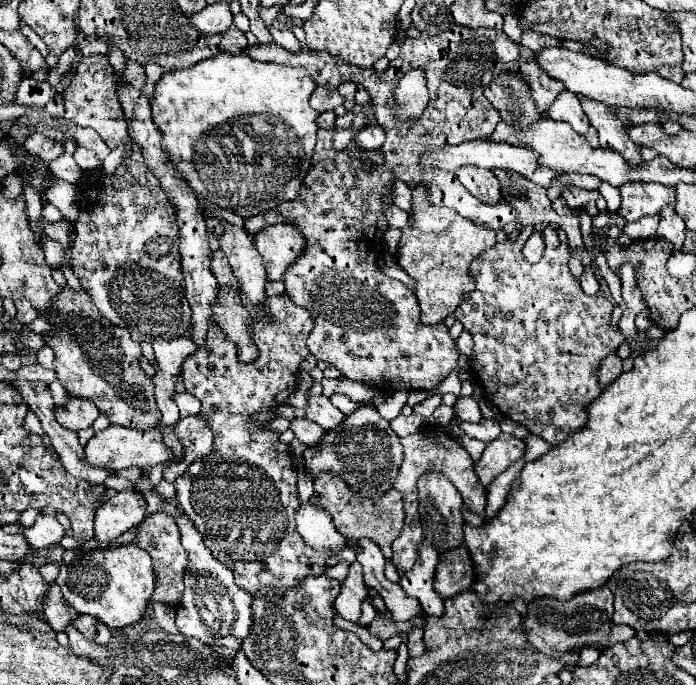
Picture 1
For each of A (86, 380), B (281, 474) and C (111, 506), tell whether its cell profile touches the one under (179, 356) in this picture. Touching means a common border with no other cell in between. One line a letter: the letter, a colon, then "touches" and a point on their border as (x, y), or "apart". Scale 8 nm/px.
A: touches (156, 402)
B: touches (186, 357)
C: apart

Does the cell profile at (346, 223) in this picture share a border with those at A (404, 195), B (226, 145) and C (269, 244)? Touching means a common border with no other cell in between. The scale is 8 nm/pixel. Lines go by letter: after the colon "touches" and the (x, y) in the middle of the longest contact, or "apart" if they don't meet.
A: touches (392, 188)
B: touches (306, 171)
C: touches (302, 251)

